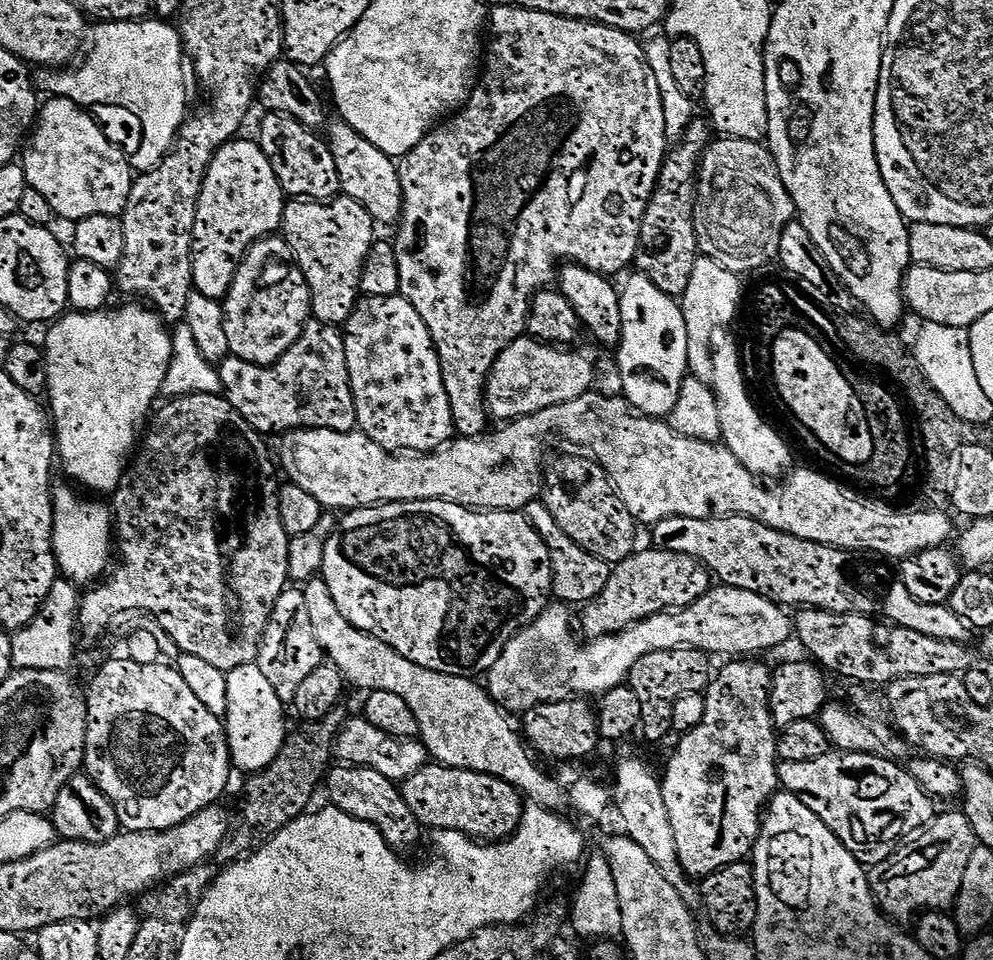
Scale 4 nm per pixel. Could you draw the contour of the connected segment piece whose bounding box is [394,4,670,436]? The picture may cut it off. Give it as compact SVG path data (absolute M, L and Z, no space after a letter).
M504 4L493 12L491 9L490 32L491 28L492 41L489 44L487 41L486 44L485 68L479 71L478 79L463 108L444 122L449 124L441 123L433 127L423 140L405 153L398 164L400 186L404 195L398 221L400 229L394 235L398 292L412 303L418 314L422 314L422 322L426 322L426 330L430 330L430 338L442 366L447 398L450 399L453 427L460 436L478 436L487 431L484 410L486 394L483 388L486 372L476 362L498 340L502 342L509 339L514 332L511 328L516 328L519 324L521 327L527 321L531 294L543 285L540 284L543 280L548 280L551 276L553 279L554 269L557 267L556 256L570 254L572 256L569 257L605 274L612 274L619 264L633 263L640 220L644 217L648 199L656 188L656 180L660 177L660 168L664 165L666 155L664 140L667 141L670 136L663 117L662 94L659 93L658 83L643 56L639 39L633 34L631 36L631 31L612 28L609 24L597 24L594 20L559 16L540 8L519 8L516 4Z

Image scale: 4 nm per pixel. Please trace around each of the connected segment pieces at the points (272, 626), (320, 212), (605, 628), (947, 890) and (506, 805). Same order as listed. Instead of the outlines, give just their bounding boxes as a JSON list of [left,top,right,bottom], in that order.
[[254,587,322,698],[281,194,374,322],[578,546,710,637],[867,811,977,918],[399,762,526,838]]

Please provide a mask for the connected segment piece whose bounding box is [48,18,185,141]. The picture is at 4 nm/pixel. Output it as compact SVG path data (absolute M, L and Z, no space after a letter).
M112 18L107 22L109 24L100 24L93 30L92 49L81 68L73 72L56 72L49 78L52 92L78 104L88 100L88 96L116 96L120 104L128 104L132 112L140 112L140 116L144 116L144 140L152 140L152 132L156 132L156 136L164 136L171 141L177 135L176 108L184 104L184 68L180 65L180 56L185 55L185 48L179 31L173 25L171 28L164 18Z

